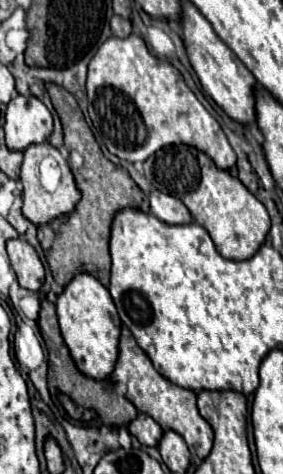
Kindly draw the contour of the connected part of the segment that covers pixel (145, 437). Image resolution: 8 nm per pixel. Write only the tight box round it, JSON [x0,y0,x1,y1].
[129,413,163,447]

